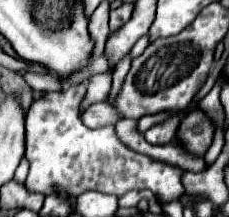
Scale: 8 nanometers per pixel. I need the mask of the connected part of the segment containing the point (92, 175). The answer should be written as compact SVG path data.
M71 85L63 93L47 93L43 99L33 101L31 109L27 111L25 157L31 163L29 177L25 181L27 189L43 195L57 193L69 197L81 195L83 189L95 189L117 197L131 189L151 189L161 201L181 197L185 191L181 183L185 169L125 149L125 145L113 137L113 127L91 131L81 123L79 105L85 97L85 89L85 85Z

